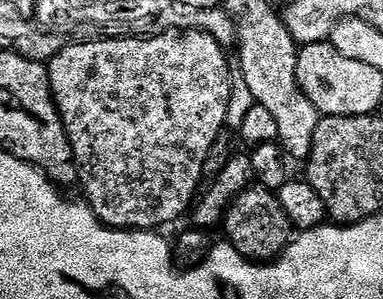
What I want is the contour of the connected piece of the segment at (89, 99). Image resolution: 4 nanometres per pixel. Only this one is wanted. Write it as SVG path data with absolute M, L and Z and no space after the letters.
M199 27L177 28L174 32L164 32L161 36L145 36L143 38L88 38L85 44L65 43L64 49L47 61L48 77L52 83L52 97L56 100L56 109L64 123L70 146L74 150L76 167L80 169L79 183L84 184L84 196L92 213L109 228L125 230L160 230L163 224L172 224L180 215L191 209L205 179L204 163L211 147L225 131L228 123L228 107L232 93L232 77L234 68L228 65L225 45L209 34L201 32Z

